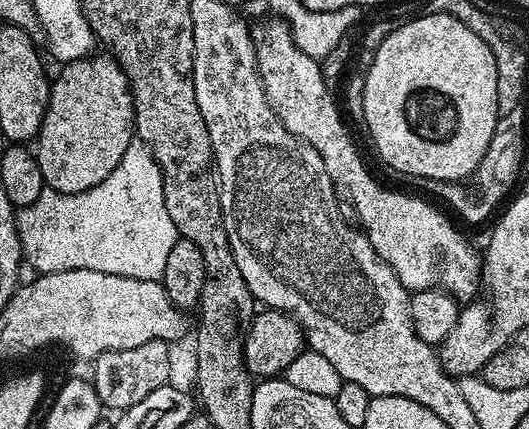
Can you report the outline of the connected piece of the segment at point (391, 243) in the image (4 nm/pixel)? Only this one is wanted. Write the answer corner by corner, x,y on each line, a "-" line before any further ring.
279,18
263,20
259,25
250,29
251,40
255,44
255,57
257,58
257,68
259,77
263,83
263,89
267,95
267,100
273,106
273,110
281,122
297,138
301,138
325,162
325,170
329,170
332,180
344,193
349,194
356,206
357,214
360,215
359,224
361,231
369,238
373,250
377,250
380,258
397,274
397,278
411,292
420,292
426,288
441,288
445,292
450,292
456,300
460,302
470,302
480,295
481,281
483,279
483,262
480,253
475,253
475,248
451,225
451,220
443,212
438,212
430,199
422,195
410,196
407,192
394,192
391,188
386,188
383,184
378,184
371,177
371,172
367,169
365,161
359,157
359,152
355,149
353,134
349,130
340,127
338,115
332,108
336,97
332,89
327,86
324,71
320,61
314,60
309,54
305,54
297,46
293,38
291,29

